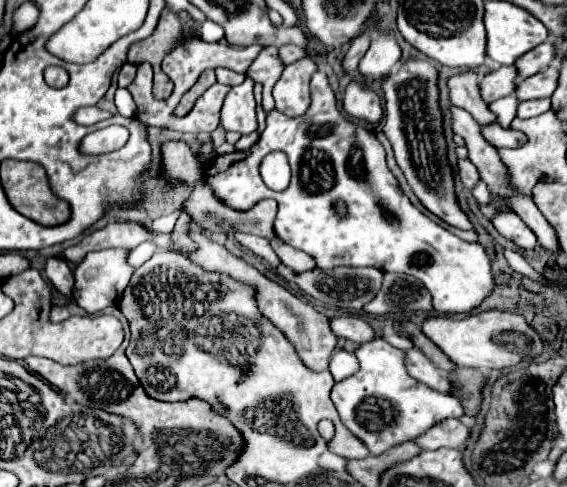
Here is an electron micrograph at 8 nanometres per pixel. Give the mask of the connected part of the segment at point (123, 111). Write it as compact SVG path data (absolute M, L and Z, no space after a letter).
M117 88L115 92L115 106L121 116L135 116L135 102L127 88Z

